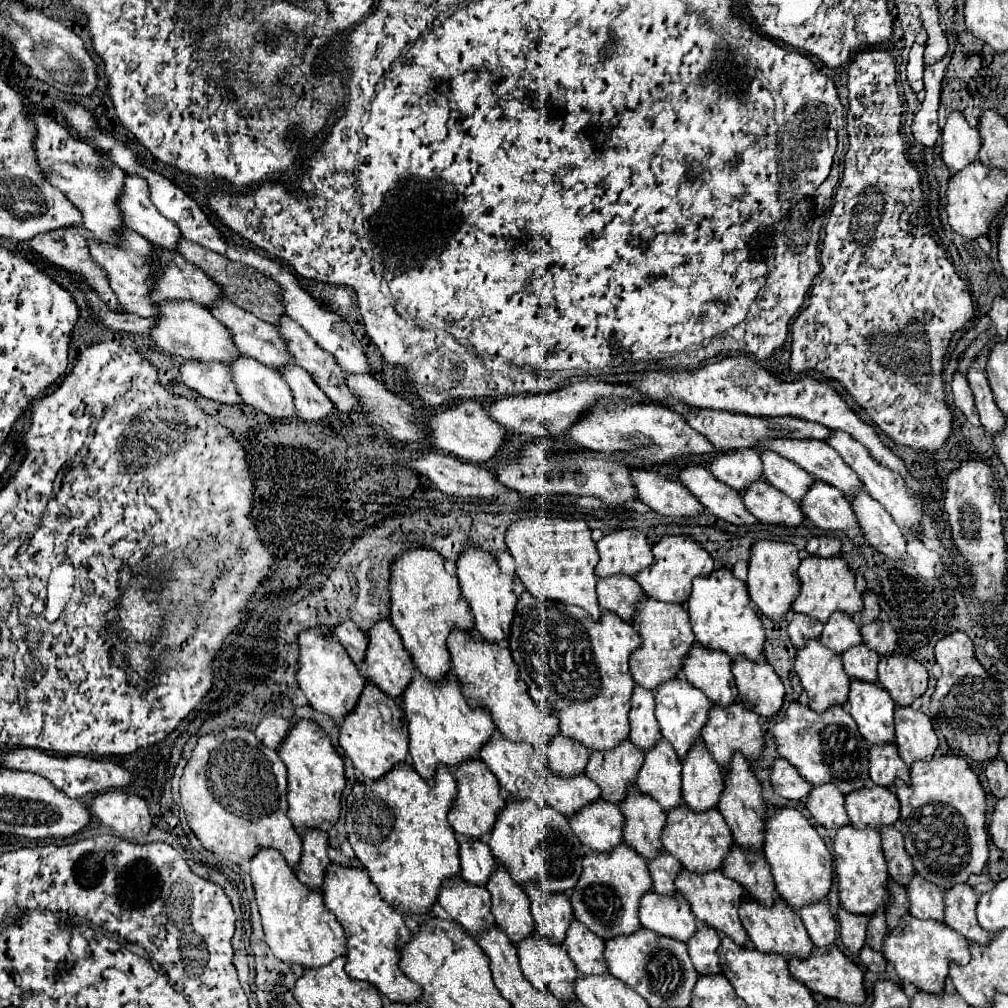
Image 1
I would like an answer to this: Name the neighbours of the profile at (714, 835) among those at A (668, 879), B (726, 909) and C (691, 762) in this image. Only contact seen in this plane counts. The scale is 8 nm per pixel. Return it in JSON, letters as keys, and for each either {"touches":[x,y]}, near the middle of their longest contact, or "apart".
{"A":{"touches":[675,857]},"B":{"touches":[700,874]},"C":{"touches":[696,811]}}

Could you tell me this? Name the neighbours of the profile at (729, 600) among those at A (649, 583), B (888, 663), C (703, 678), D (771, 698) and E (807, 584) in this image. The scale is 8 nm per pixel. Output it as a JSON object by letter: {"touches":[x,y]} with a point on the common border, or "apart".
{"A":{"touches":[692,583]},"B":"apart","C":{"touches":[715,651]},"D":{"touches":[746,658]},"E":"apart"}

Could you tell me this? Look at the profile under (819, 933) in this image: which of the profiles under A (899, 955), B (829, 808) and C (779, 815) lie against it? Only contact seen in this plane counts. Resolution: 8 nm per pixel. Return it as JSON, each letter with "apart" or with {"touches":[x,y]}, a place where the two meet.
{"A":"apart","B":"apart","C":{"touches":[812,904]}}

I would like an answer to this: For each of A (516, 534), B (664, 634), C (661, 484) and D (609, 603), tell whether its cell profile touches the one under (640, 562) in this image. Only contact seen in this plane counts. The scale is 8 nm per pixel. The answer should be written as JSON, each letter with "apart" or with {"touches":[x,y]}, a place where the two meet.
{"A":{"touches":[597,562]},"B":"apart","C":"apart","D":{"touches":[617,575]}}

